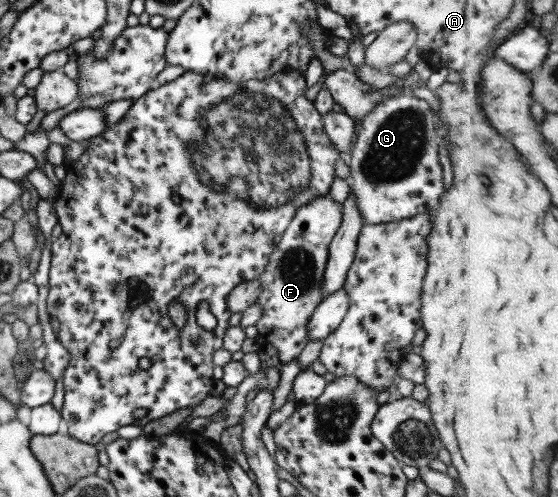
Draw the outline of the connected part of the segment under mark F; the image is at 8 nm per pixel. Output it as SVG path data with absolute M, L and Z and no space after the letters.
M328 194L317 196L299 207L285 227L285 231L281 233L276 249L269 255L269 259L267 259L269 263L265 265L263 273L257 277L261 282L261 293L259 293L255 304L259 304L259 308L261 308L261 317L255 323L257 329L255 341L258 350L263 349L266 343L275 347L279 363L293 363L308 342L305 326L307 326L307 320L317 304L323 300L321 280L323 280L323 270L328 257L329 243L341 223L341 207L341 202L336 201Z

